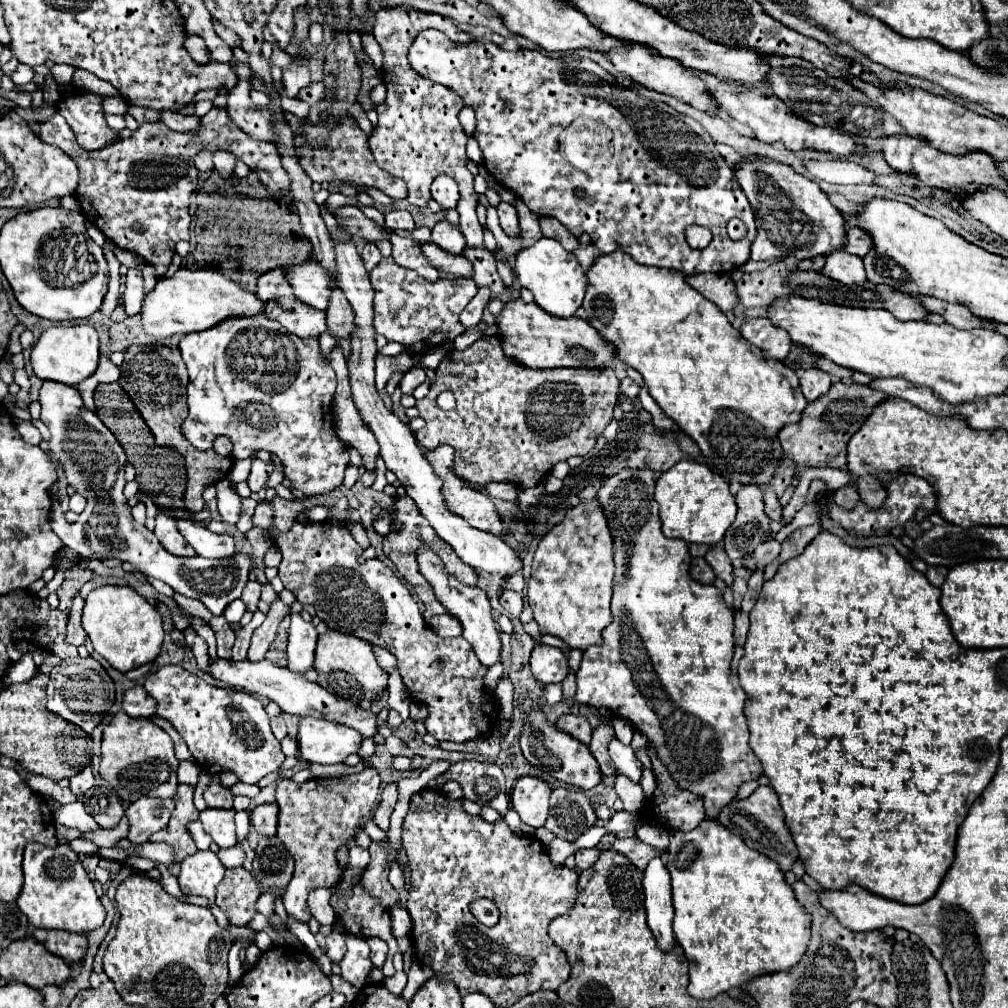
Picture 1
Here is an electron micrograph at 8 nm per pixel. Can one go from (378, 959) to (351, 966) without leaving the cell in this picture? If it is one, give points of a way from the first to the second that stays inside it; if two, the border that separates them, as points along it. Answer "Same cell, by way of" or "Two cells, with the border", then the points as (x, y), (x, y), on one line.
Two cells, with the border (366, 938), (366, 941), (368, 942), (370, 948), (370, 957), (373, 966)

